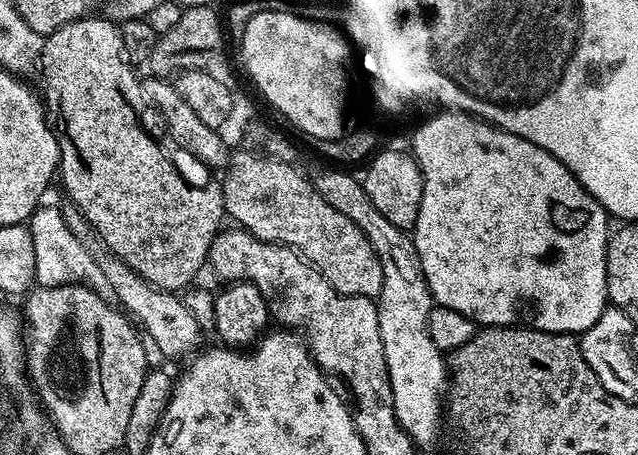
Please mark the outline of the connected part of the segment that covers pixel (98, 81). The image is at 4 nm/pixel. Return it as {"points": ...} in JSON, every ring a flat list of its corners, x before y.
{"points":[[88,16,65,24,65,28,57,28,57,32,43,39,41,74,42,70,43,86,47,89,45,106,57,123,57,174,60,179,63,177,63,186,71,197,68,198,70,205,83,213,94,237,100,238,110,253,129,264,150,286,172,292,186,291,198,279,195,277,199,269,208,265,207,253,216,234,220,233,219,221,225,218,223,187,219,184,190,186,167,159,166,152,143,131,134,108,123,95,138,95,141,78,131,71,134,69,127,60,119,26,106,16]]}

